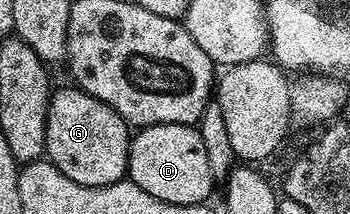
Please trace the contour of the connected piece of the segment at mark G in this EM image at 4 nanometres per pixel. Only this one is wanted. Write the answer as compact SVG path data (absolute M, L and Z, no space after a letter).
M76 85L61 87L49 96L45 118L45 155L71 181L84 187L120 183L129 170L131 127L111 105L88 95Z

